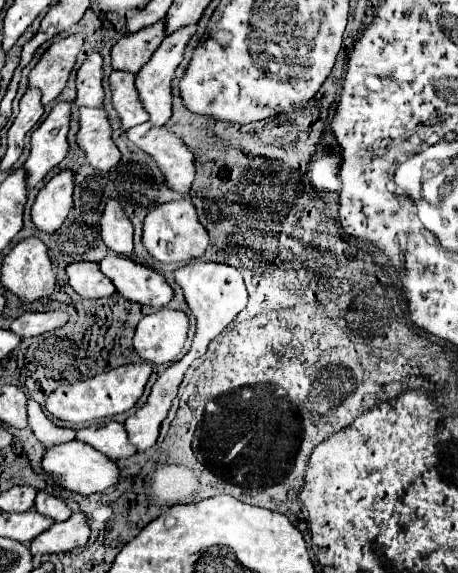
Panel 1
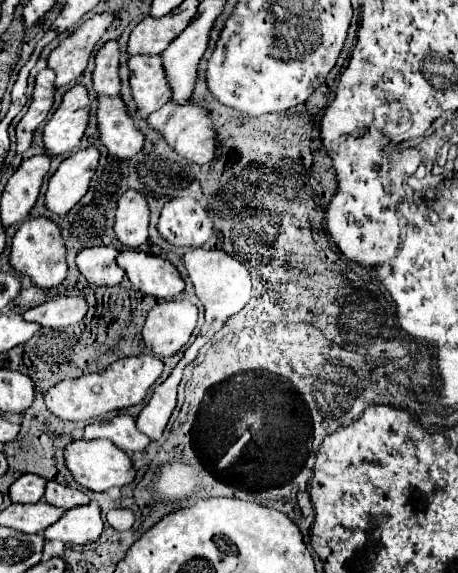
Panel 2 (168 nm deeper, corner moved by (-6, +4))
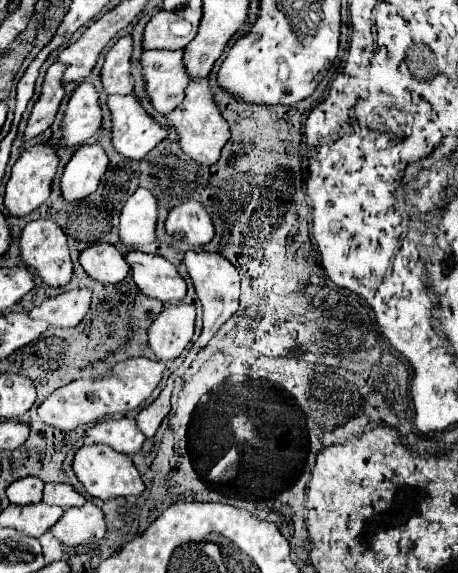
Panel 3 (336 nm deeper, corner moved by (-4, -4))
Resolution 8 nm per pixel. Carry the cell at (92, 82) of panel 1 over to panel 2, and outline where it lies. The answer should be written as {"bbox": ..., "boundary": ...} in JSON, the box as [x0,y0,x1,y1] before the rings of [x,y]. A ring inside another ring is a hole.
{"bbox":[94,40,120,96],"boundary":[[[108,40],[96,54],[94,68],[94,88],[98,96],[118,96],[120,94],[120,46],[118,40]]]}

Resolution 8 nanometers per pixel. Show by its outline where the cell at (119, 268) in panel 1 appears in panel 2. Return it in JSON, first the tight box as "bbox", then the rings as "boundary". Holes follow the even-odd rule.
{"bbox":[118,250,184,300],"boundary":[[[122,250],[118,266],[124,268],[128,280],[144,294],[170,300],[184,290],[180,272],[162,256],[142,250]]]}

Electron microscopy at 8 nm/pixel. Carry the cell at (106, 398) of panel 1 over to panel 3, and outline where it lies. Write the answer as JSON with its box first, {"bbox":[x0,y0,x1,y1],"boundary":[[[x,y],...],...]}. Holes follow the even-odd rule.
{"bbox":[38,358,164,432],"boundary":[[[130,358],[126,362],[118,362],[112,368],[112,374],[108,378],[74,380],[66,386],[54,390],[38,406],[38,416],[42,418],[42,422],[68,432],[68,430],[74,430],[84,424],[94,424],[112,414],[124,414],[128,410],[138,408],[152,394],[152,390],[162,380],[162,372],[164,372],[164,362],[160,362],[160,360]]]}

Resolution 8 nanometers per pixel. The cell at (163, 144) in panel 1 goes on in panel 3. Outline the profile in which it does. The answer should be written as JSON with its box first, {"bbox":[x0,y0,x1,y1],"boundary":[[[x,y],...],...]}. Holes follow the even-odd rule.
{"bbox":[166,80,230,166],"boundary":[[[192,80],[186,88],[186,96],[184,96],[182,104],[176,106],[172,112],[168,112],[166,120],[168,120],[168,124],[174,126],[178,144],[186,156],[196,160],[198,164],[206,164],[206,166],[216,164],[216,160],[220,158],[222,146],[230,138],[230,130],[228,130],[228,122],[222,118],[218,106],[212,102],[212,94],[210,94],[206,80]]]}

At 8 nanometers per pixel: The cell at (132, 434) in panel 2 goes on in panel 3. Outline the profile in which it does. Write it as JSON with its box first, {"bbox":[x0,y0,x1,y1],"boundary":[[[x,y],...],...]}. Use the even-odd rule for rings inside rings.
{"bbox":[86,418,146,456],"boundary":[[[134,418],[104,420],[86,430],[88,444],[106,444],[126,456],[140,452],[144,440],[146,440],[146,436],[136,428]]]}

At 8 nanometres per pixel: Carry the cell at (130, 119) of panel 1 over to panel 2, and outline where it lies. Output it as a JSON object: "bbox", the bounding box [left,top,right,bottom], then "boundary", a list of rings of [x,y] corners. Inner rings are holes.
{"bbox":[128,54,172,118],"boundary":[[[160,54],[130,56],[128,68],[130,68],[132,96],[140,108],[140,116],[148,118],[150,112],[158,110],[172,96],[172,90],[168,88],[168,80],[164,76]]]}

